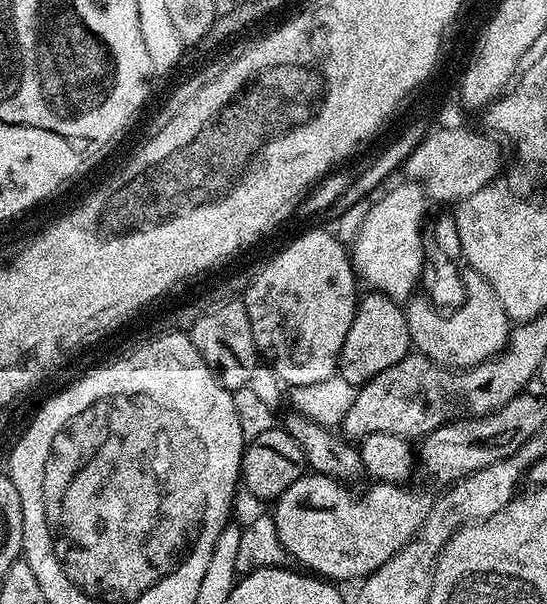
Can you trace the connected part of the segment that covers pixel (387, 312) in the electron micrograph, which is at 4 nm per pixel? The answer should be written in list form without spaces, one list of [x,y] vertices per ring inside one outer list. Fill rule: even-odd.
[[[369,291],[366,294],[357,302],[357,314],[353,317],[351,331],[347,331],[347,339],[343,339],[341,357],[337,360],[339,375],[354,387],[364,385],[379,375],[379,371],[387,371],[387,367],[395,367],[395,363],[411,352],[404,308],[382,293]]]

